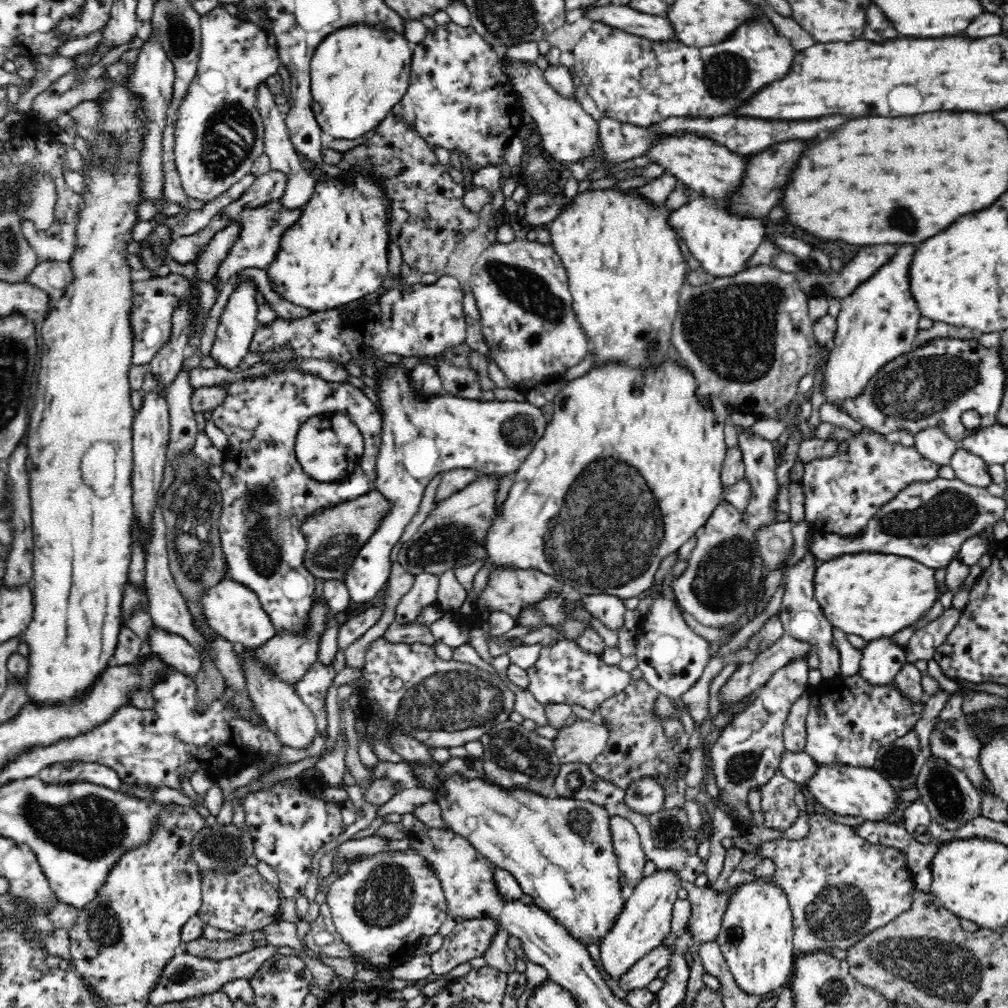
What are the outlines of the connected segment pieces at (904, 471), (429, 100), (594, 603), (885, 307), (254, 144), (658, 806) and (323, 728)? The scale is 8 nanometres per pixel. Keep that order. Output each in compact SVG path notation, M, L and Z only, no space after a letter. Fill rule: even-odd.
M866 429L857 433L856 438L843 441L835 456L805 463L800 480L805 491L805 520L818 532L858 534L884 502L914 480L924 482L938 477L938 468L914 447L890 444L884 435Z
M452 22L445 26L438 25L413 50L409 77L408 90L394 105L391 114L401 116L429 145L448 150L458 148L461 154L468 154L468 158L480 169L489 163L500 163L508 140L519 136L523 108L503 68L501 52L494 50L471 25L460 27Z
M609 594L582 595L581 604L593 617L602 622L604 627L616 633L624 627L624 615L627 609L620 597Z
M900 246L893 260L881 266L868 280L859 283L841 302L836 318L836 332L829 343L828 359L823 367L824 403L836 409L844 401L859 397L867 382L887 363L916 348L920 312L908 292L908 266L914 246Z
M224 6L202 15L200 60L175 119L175 164L186 195L204 203L220 197L232 185L251 174L253 162L264 153L265 124L257 107L258 85L278 72L279 54L269 44L268 32L253 21L228 13Z
M644 776L624 789L626 809L649 818L664 810L666 788L652 776Z
M320 660L314 662L311 670L296 684L295 690L298 697L302 698L306 707L311 709L317 720L317 733L328 737L328 718L326 697L328 689L334 682L337 672L333 665L324 665Z

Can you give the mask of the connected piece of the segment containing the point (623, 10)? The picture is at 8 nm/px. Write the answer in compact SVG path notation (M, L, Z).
M628 4L588 6L584 8L582 16L651 41L670 41L674 38L668 17L638 12Z

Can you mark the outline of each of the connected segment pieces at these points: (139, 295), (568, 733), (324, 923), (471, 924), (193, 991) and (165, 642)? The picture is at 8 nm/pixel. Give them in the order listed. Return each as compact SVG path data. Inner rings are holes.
M170 273L165 277L146 279L132 284L133 306L130 314L130 327L132 327L132 364L148 365L154 355L162 348L164 342L168 342L172 318L179 301L190 297L192 287L190 279L184 276Z
M595 720L576 721L559 730L553 740L556 756L561 764L590 764L607 745L609 731Z
M326 902L319 904L319 916L307 935L304 937L304 947L309 953L319 952L330 958L356 958L353 950L343 941L336 931L331 917L331 910Z
M474 916L474 918L465 918L464 921L458 922L454 931L444 937L442 946L431 954L433 977L441 978L459 964L483 956L500 929L502 929L502 926L500 926L498 920L490 917L478 916L476 918Z
M277 944L260 945L238 954L238 956L228 956L228 958L217 961L209 958L198 958L186 952L178 952L169 960L161 977L157 980L153 993L150 993L149 1003L154 1007L158 1004L164 1004L164 1002L180 1002L180 1000L186 1000L190 996L212 994L212 992L222 989L222 986L232 978L249 979L252 974L258 972L259 966L264 964L265 960L278 953L279 948L280 946Z
M153 627L149 636L151 652L181 674L196 680L202 670L202 656L186 639Z

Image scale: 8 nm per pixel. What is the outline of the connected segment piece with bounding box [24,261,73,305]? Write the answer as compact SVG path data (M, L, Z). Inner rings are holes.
M44 261L34 267L34 270L24 278L24 283L40 287L42 291L49 294L53 305L64 296L65 288L72 279L73 270L69 262Z

